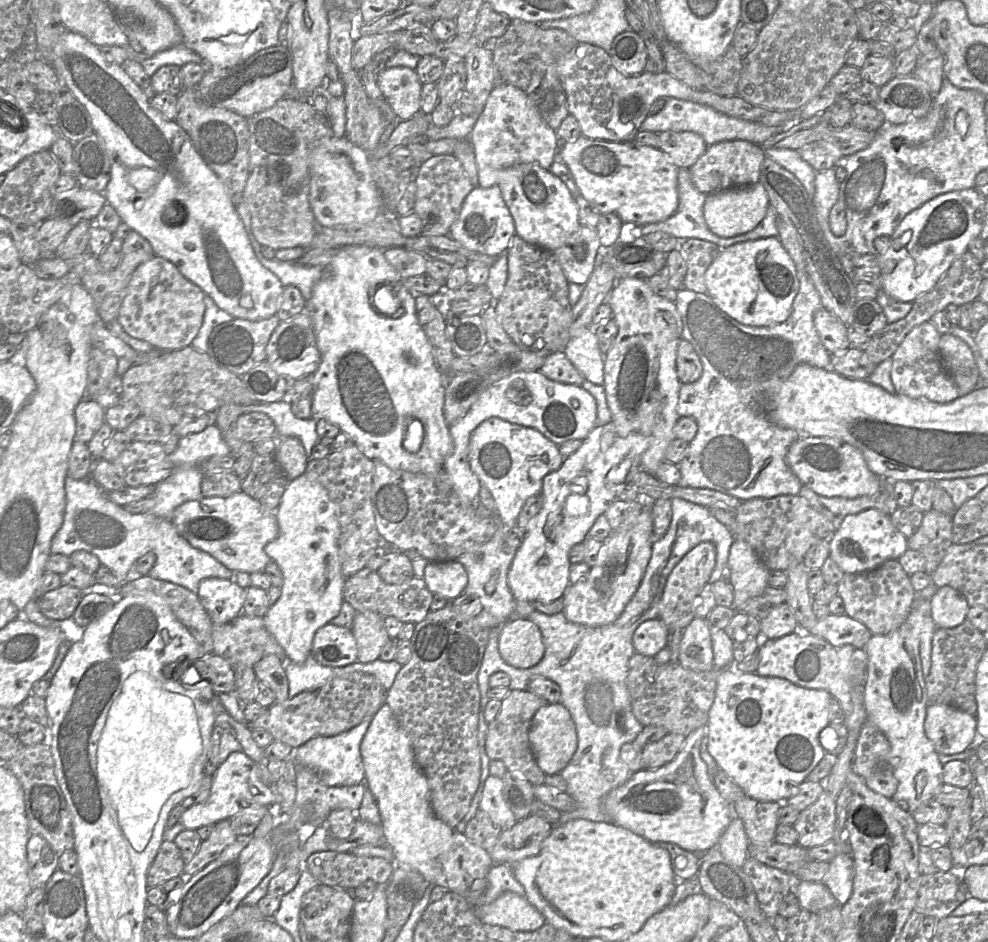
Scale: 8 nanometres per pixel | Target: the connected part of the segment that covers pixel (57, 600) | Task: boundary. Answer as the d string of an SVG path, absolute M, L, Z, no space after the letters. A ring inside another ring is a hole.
M61 585L36 598L38 608L45 617L54 622L61 622L72 617L83 595L76 587Z

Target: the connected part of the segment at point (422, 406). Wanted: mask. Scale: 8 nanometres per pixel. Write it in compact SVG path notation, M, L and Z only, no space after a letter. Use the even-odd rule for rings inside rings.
M349 246L343 247L339 253L332 259L329 266L325 269L325 274L314 285L312 296L307 301L306 311L311 316L313 322L314 333L316 336L316 345L321 355L321 363L318 369L313 374L313 393L312 393L312 418L325 419L331 424L339 427L340 431L349 435L354 445L371 460L379 460L393 470L402 470L413 473L423 473L434 475L444 468L444 462L453 448L453 441L450 435L450 426L444 418L444 396L445 385L442 383L441 370L438 368L435 361L435 356L426 335L425 328L418 321L416 312L415 298L418 295L412 294L407 287L401 285L401 308L392 316L381 314L372 305L372 298L376 289L382 285L393 284L402 281L398 271L386 260L384 249L368 246ZM413 419L418 419L424 426L424 438L420 449L417 452L410 453L403 447L406 428L409 422Z

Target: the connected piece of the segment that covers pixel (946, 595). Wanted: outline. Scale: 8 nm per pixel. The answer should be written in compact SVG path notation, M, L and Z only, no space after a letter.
M950 586L938 588L931 599L932 618L938 628L954 628L967 619L970 605Z

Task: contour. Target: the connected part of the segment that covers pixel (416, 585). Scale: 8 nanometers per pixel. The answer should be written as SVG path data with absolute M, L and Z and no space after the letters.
M364 567L346 579L343 599L357 612L372 611L383 618L393 616L403 623L417 624L430 611L433 594L427 588L423 578L413 576L401 584L384 582L374 570Z

